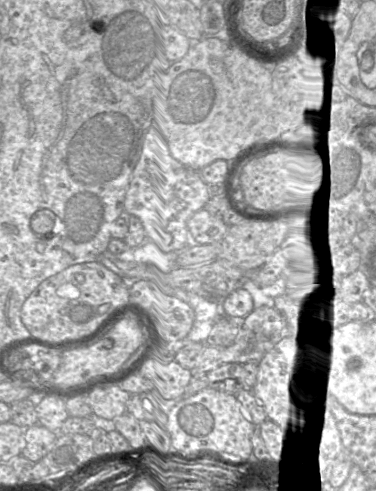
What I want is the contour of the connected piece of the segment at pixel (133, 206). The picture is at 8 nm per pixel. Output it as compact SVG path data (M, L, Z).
M151 125L144 134L140 155L131 175L124 200L124 213L141 221L147 240L156 244L160 250L178 252L190 245L187 222L194 213L203 209L211 198L208 187L209 185L204 182L199 171L173 158L162 134L155 125Z

